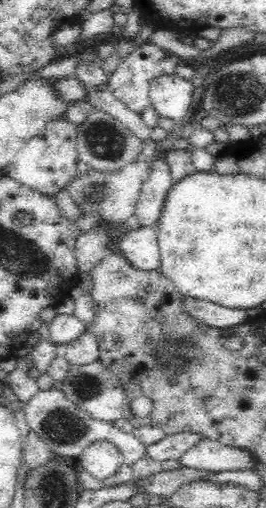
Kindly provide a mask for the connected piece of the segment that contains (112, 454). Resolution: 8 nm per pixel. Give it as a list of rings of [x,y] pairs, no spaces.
[[[93,441],[78,455],[79,465],[99,481],[119,471],[124,455],[111,441]]]

